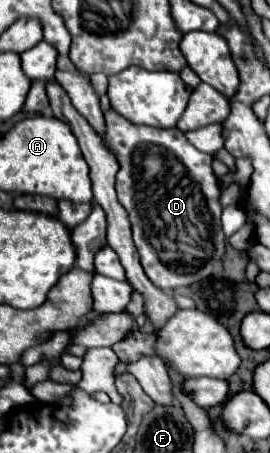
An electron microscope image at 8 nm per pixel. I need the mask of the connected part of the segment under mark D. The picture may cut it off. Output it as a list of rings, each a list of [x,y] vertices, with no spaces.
[[[112,108],[104,114],[106,118],[106,132],[104,132],[104,142],[108,144],[108,148],[114,152],[118,164],[120,164],[120,170],[118,170],[118,202],[124,206],[124,210],[128,212],[128,220],[132,224],[132,240],[134,240],[134,246],[140,254],[140,262],[142,262],[142,268],[146,272],[146,276],[152,280],[154,286],[158,286],[160,290],[174,290],[174,288],[180,288],[180,286],[190,286],[194,282],[200,282],[202,278],[208,278],[214,270],[214,264],[218,264],[226,252],[226,236],[222,232],[222,222],[220,222],[220,214],[222,214],[222,204],[220,204],[220,184],[218,184],[218,178],[214,176],[212,172],[212,156],[210,154],[204,154],[200,152],[198,148],[194,148],[188,138],[184,136],[182,130],[178,128],[152,128],[152,126],[136,126],[136,124],[130,124],[128,120],[124,120],[118,112],[114,112]]]

